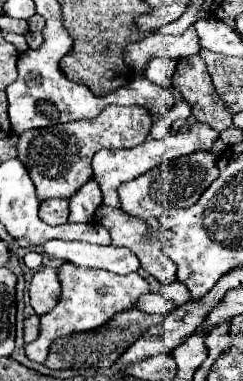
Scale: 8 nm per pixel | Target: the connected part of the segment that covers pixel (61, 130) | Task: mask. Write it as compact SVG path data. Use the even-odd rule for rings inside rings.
M108 106L92 120L76 120L20 134L18 160L26 166L40 200L70 198L92 178L92 156L102 148L134 148L150 134L154 120L142 106Z

